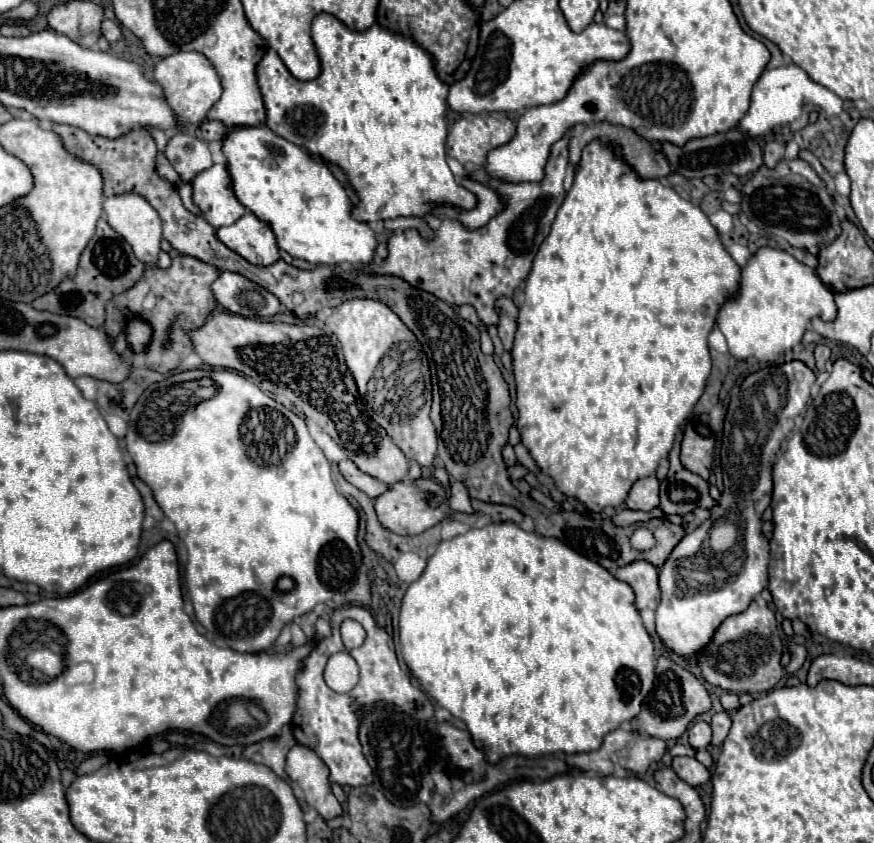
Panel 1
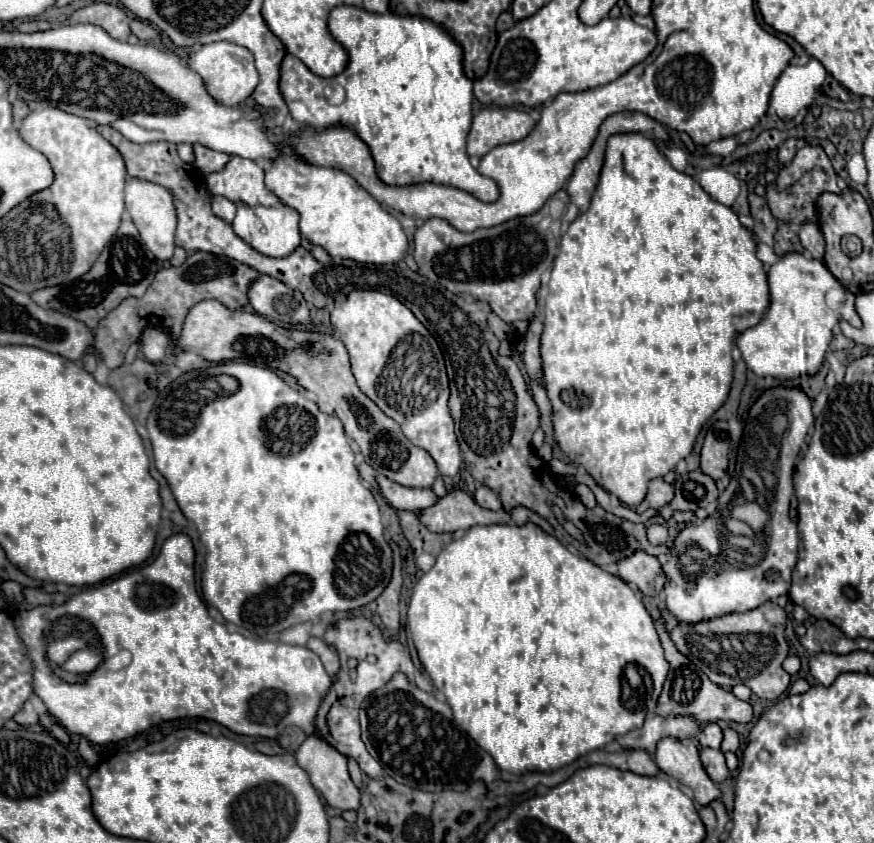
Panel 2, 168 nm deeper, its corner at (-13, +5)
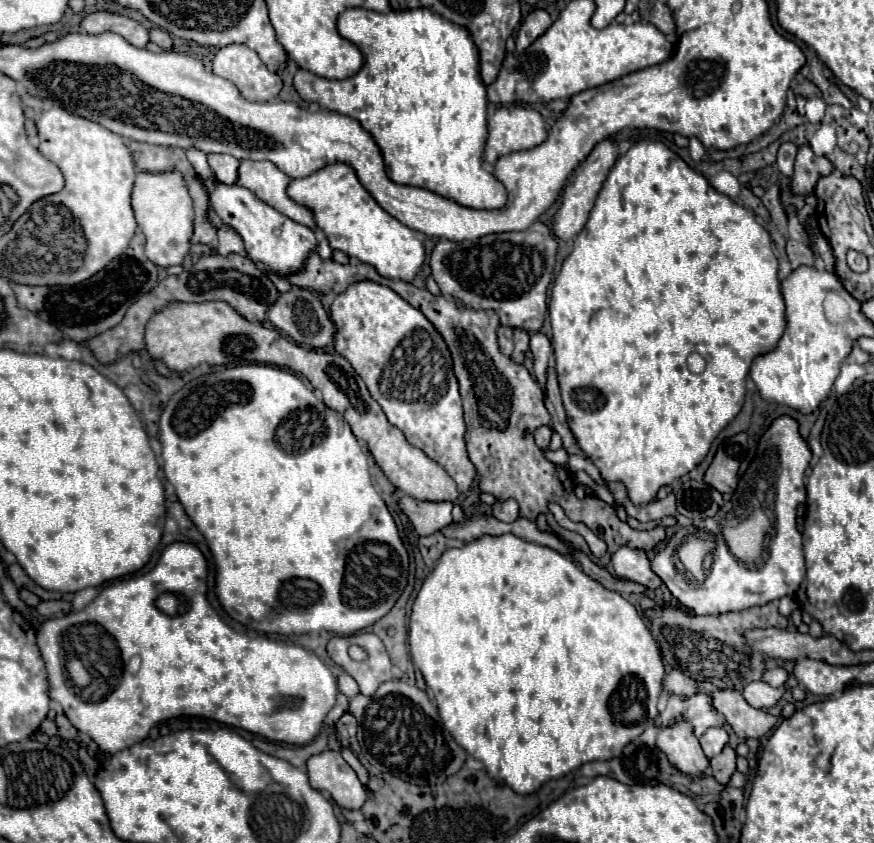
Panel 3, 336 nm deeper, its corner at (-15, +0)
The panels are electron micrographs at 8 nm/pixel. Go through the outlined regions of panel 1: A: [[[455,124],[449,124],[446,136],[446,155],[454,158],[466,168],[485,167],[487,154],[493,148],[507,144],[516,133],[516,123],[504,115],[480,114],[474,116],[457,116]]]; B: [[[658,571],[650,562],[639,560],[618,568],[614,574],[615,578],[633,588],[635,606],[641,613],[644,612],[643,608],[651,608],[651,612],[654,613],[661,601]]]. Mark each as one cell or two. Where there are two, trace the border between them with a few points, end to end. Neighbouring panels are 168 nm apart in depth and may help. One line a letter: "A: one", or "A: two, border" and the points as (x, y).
A: one
B: one

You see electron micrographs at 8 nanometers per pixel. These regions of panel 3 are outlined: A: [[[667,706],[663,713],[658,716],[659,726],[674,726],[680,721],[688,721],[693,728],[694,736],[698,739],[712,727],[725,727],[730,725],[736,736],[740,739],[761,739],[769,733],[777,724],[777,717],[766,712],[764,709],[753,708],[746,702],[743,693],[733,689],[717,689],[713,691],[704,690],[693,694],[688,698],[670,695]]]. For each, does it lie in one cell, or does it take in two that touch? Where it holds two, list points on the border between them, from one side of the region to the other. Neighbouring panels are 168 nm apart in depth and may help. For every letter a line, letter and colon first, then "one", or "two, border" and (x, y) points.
A: two, border (708, 691), (709, 704), (723, 717), (725, 725)

